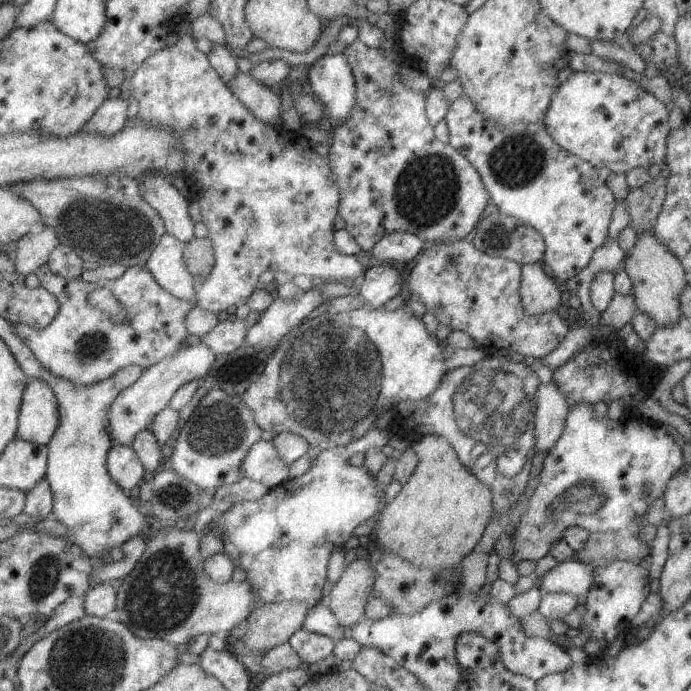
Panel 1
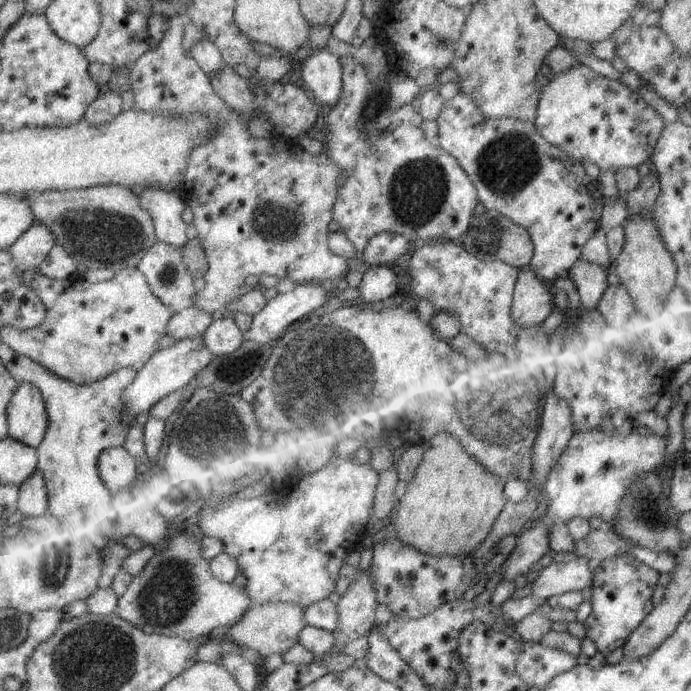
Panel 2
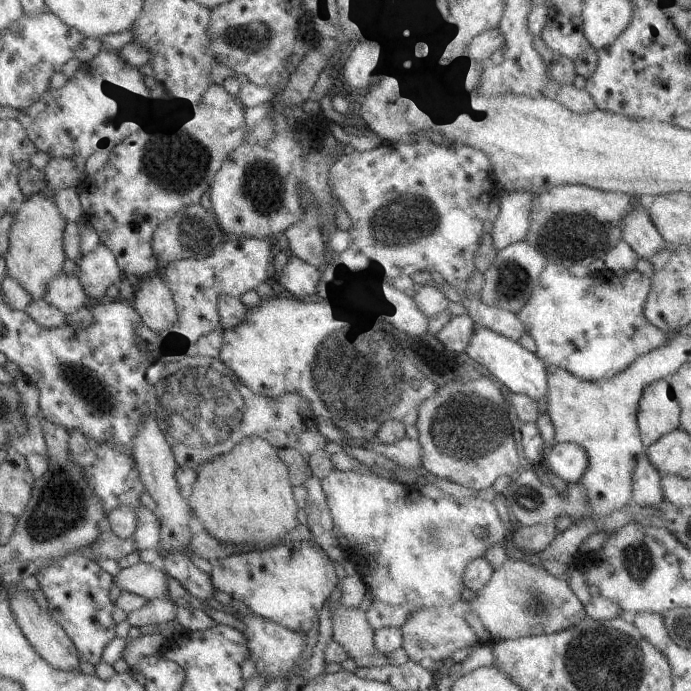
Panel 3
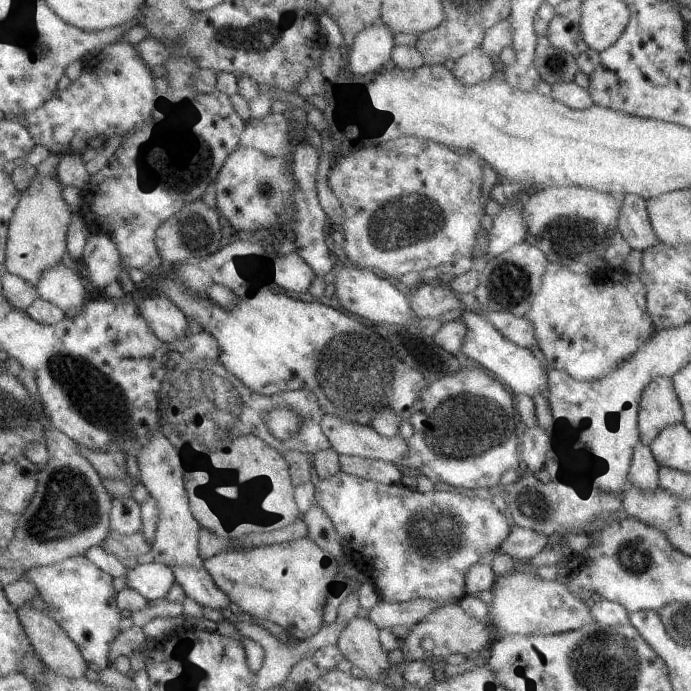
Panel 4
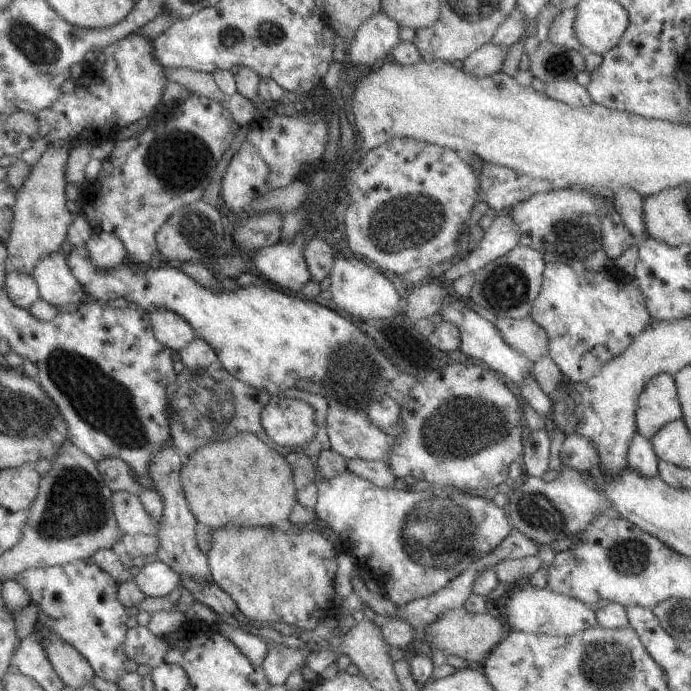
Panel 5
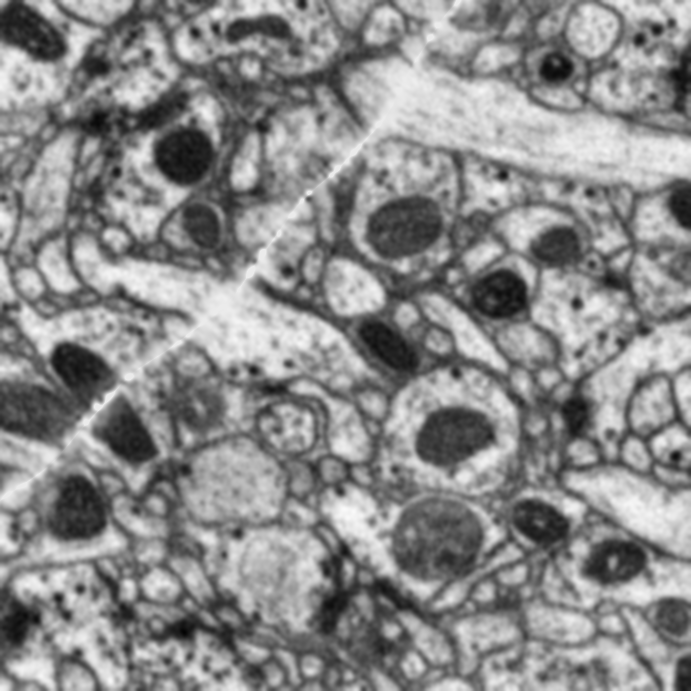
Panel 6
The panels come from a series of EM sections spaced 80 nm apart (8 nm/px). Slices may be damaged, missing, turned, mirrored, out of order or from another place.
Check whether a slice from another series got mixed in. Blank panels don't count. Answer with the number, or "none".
none

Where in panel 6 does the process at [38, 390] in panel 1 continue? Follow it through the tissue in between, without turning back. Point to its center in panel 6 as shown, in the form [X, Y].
[651, 406]

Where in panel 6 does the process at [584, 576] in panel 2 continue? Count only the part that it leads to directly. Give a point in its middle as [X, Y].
[159, 585]

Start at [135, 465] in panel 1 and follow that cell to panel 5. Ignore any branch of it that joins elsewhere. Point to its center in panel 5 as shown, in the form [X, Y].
[576, 452]

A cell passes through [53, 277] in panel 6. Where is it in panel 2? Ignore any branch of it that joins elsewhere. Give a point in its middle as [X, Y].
[614, 305]

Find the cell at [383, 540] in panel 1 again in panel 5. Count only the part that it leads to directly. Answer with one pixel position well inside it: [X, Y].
[243, 482]

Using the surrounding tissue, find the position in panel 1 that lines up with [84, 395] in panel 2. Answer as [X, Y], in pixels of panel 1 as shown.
[92, 392]

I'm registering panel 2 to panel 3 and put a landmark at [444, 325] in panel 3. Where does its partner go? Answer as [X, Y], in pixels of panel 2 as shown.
[238, 328]

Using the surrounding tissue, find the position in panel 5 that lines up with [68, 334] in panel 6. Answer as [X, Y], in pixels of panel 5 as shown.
[64, 339]

